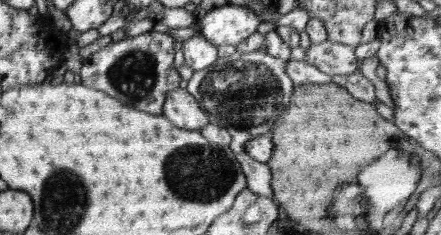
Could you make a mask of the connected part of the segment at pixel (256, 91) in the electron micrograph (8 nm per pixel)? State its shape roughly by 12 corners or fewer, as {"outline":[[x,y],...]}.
{"outline":[[258,49],[218,58],[185,88],[231,134],[246,187],[271,199],[244,144],[272,130],[294,86]]}

